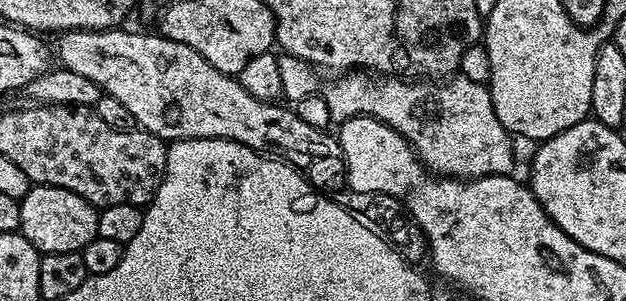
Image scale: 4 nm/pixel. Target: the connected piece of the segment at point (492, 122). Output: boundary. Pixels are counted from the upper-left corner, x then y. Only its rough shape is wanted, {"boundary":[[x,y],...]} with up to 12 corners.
{"boundary":[[338,74],[334,124],[370,115],[459,179],[513,175],[484,83]]}

